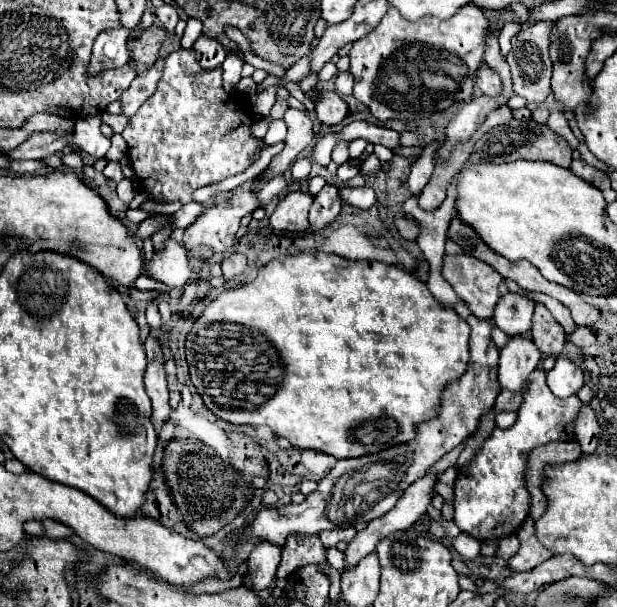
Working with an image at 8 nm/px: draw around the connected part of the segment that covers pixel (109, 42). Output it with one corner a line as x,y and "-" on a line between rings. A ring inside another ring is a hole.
141,22
137,27
128,30
123,27
101,31
93,43
93,53
87,63
87,75
99,75
105,69
123,67
127,61
131,61
131,51
127,49
127,35
129,31
141,32

